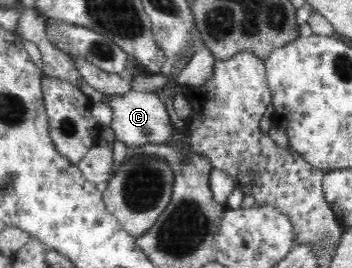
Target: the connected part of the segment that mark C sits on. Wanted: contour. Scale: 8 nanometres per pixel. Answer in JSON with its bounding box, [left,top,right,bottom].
[79,79,175,148]

